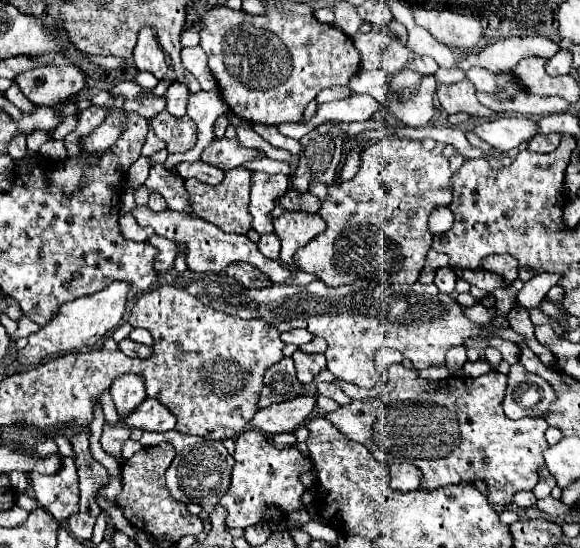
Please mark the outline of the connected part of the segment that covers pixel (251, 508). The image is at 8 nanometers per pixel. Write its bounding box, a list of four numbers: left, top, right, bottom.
[222,431,312,527]

